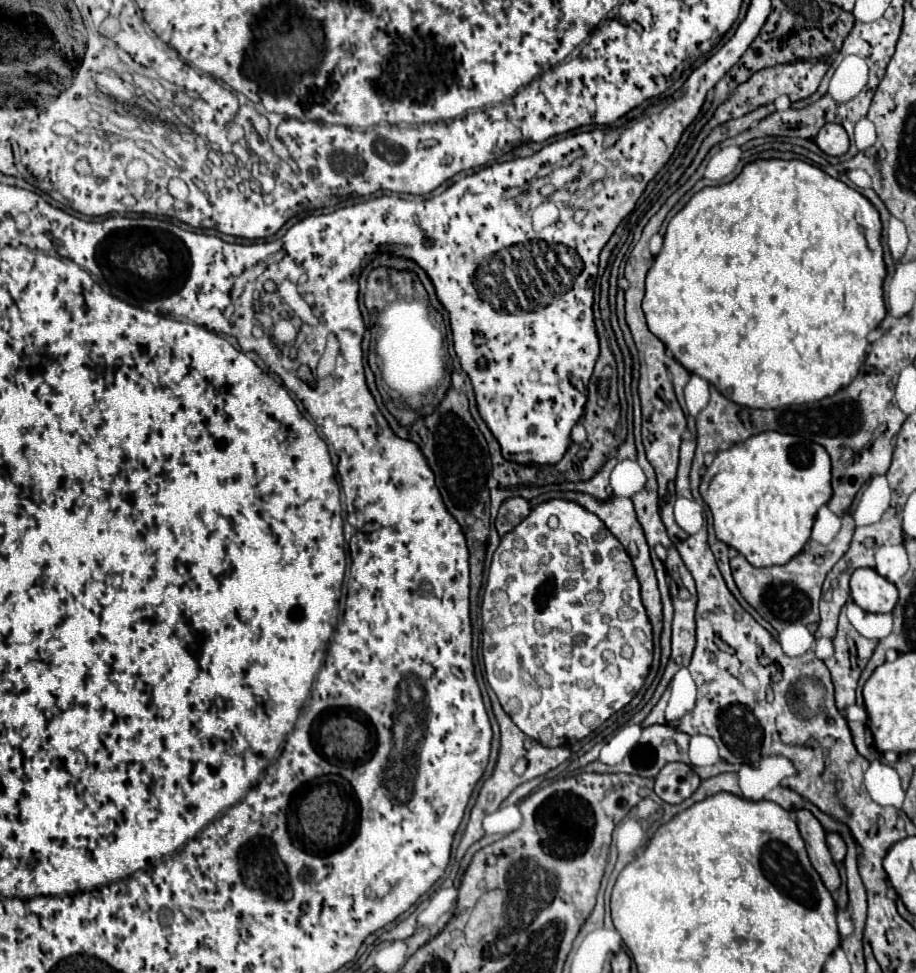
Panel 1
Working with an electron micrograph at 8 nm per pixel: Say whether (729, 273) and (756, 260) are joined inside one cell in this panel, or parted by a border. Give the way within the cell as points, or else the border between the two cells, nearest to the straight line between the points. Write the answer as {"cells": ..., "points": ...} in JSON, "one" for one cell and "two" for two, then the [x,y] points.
{"cells":"one","points":[[731,271],[747,270]]}

